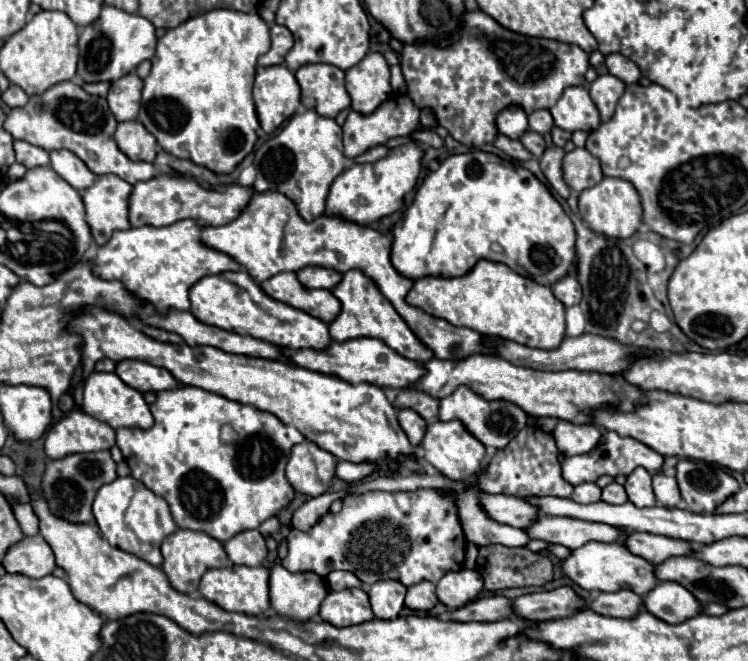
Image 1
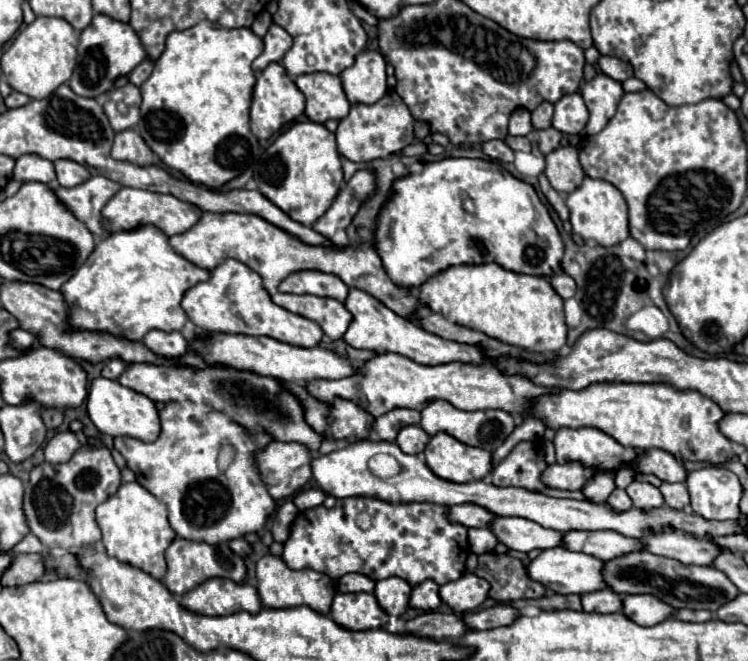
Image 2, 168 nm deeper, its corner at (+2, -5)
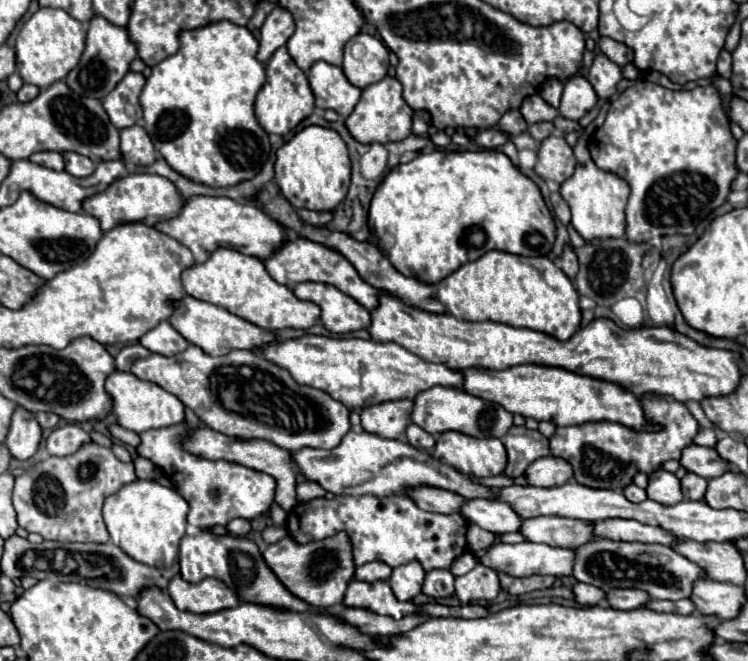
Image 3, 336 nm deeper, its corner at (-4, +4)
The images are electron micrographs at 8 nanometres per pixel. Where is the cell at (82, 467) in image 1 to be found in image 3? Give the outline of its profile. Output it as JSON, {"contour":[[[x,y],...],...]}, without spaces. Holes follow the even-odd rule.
{"contour":[[[95,442],[83,444],[75,454],[65,458],[49,456],[15,478],[13,506],[19,526],[27,532],[41,534],[45,540],[105,544],[109,532],[101,516],[103,502],[133,480],[137,480],[133,462],[121,462],[111,448],[103,448]]]}

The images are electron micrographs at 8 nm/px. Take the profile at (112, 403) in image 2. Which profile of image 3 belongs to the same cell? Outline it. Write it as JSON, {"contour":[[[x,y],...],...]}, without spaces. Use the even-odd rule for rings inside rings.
{"contour":[[[113,372],[107,378],[105,388],[113,398],[113,412],[119,420],[119,424],[137,434],[151,430],[151,428],[165,428],[165,426],[181,424],[185,420],[185,406],[177,396],[173,396],[171,392],[163,390],[161,386],[157,386],[153,382],[139,380],[131,372]]]}

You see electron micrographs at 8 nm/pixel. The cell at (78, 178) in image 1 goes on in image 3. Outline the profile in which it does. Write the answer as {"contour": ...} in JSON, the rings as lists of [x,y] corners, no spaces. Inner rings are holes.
{"contour":[[[65,152],[63,158],[65,158],[65,170],[71,176],[83,178],[83,176],[91,176],[95,172],[95,164],[87,156],[81,156],[77,152]]]}

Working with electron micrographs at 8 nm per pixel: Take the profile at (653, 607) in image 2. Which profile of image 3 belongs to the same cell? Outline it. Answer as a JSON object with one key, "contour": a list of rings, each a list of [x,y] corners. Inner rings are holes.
{"contour":[[[613,588],[613,592],[605,594],[605,600],[609,602],[611,608],[635,610],[635,608],[645,606],[649,596],[647,596],[647,592],[641,592],[637,588]]]}

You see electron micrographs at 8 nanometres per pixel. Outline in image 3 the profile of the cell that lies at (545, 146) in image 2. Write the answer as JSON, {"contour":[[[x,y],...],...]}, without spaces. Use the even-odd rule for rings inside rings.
{"contour":[[[537,122],[537,124],[531,124],[531,126],[527,128],[527,132],[529,132],[529,134],[533,136],[533,140],[537,140],[537,142],[545,140],[549,134],[553,134],[553,130],[555,130],[553,122]]]}

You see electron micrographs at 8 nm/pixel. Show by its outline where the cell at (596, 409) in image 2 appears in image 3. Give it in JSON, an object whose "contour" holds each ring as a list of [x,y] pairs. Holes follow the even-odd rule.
{"contour":[[[523,364],[523,366],[513,366],[513,368],[505,368],[505,370],[487,370],[487,368],[465,368],[459,370],[463,374],[463,384],[461,390],[469,392],[471,396],[489,400],[489,402],[497,402],[501,404],[505,410],[509,410],[511,414],[521,414],[525,418],[535,418],[537,422],[547,420],[553,422],[557,426],[571,426],[571,424],[585,424],[585,422],[619,422],[623,426],[629,426],[633,430],[647,430],[651,428],[645,420],[641,402],[635,394],[623,390],[617,384],[611,382],[603,382],[603,380],[595,380],[589,376],[581,376],[563,368],[553,368],[553,366],[537,366],[537,364]]]}

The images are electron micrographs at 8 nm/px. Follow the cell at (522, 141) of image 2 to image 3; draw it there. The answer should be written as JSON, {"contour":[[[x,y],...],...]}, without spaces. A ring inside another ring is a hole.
{"contour":[[[513,110],[513,112],[505,112],[505,116],[501,116],[499,124],[497,124],[505,134],[509,136],[515,136],[515,134],[521,134],[527,130],[527,124],[521,116],[519,110]]]}

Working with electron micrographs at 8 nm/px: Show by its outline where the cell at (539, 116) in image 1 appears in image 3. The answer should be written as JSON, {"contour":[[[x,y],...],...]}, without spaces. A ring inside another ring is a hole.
{"contour":[[[545,80],[545,84],[543,84],[543,88],[541,88],[539,94],[541,94],[553,108],[557,108],[557,106],[559,106],[561,92],[563,92],[563,82],[561,82],[561,80]]]}

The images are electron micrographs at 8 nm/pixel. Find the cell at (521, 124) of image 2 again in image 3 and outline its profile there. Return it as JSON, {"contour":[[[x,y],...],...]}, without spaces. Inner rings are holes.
{"contour":[[[533,94],[523,100],[521,114],[527,124],[535,124],[535,122],[543,122],[543,120],[553,120],[559,112],[555,108],[549,108],[549,104],[545,104],[545,100],[539,94]]]}

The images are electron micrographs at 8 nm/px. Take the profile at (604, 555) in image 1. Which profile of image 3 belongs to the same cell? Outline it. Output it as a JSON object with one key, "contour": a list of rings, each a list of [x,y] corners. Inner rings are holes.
{"contour":[[[495,542],[483,554],[481,562],[497,572],[509,576],[531,576],[531,574],[551,574],[551,576],[569,576],[573,570],[573,550],[553,548],[547,544],[519,542],[503,544]]]}

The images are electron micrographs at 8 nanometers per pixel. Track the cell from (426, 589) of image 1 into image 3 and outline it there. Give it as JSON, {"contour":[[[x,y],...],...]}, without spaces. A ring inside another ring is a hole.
{"contour":[[[433,570],[425,576],[423,594],[431,596],[431,598],[453,596],[453,580],[455,580],[455,576],[449,570]]]}

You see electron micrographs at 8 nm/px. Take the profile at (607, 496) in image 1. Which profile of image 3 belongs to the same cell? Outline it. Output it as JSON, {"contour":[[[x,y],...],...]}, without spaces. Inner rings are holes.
{"contour":[[[629,484],[629,486],[623,490],[623,494],[625,494],[631,502],[643,502],[643,500],[647,500],[647,492],[645,492],[643,488],[635,486],[635,484]]]}

